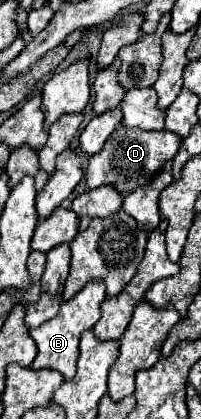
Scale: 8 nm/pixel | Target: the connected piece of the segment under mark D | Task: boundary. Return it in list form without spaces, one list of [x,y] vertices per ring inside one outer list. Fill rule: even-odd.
[[[119,125],[115,133],[107,139],[107,145],[89,159],[89,165],[85,169],[87,187],[95,189],[101,185],[113,185],[121,195],[131,193],[133,189],[147,185],[153,175],[175,157],[179,151],[181,137],[171,131],[143,131],[143,129],[127,129],[125,125]]]

